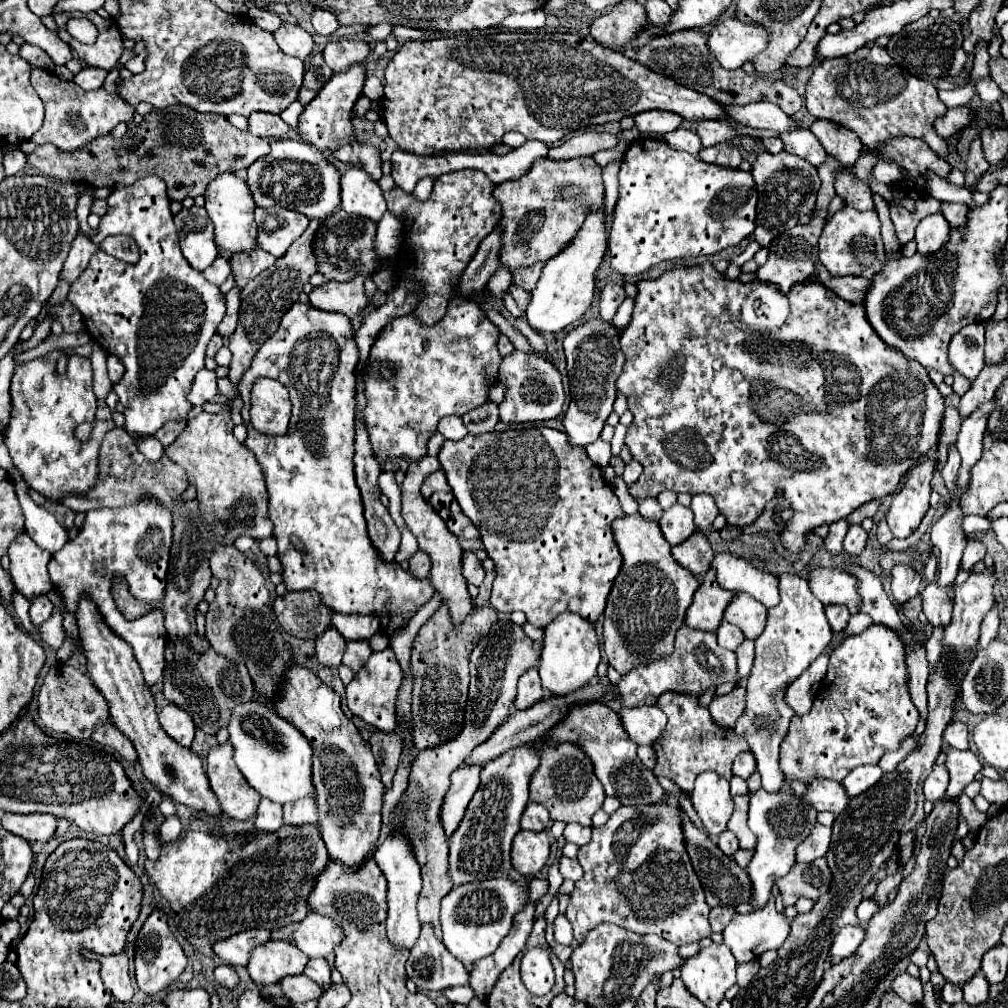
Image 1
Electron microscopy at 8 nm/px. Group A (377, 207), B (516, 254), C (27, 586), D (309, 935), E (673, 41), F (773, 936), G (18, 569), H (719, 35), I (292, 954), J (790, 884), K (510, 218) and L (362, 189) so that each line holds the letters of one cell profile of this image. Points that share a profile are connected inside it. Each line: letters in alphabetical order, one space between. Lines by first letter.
A L
B K
C G
D
E
F
H
I
J

